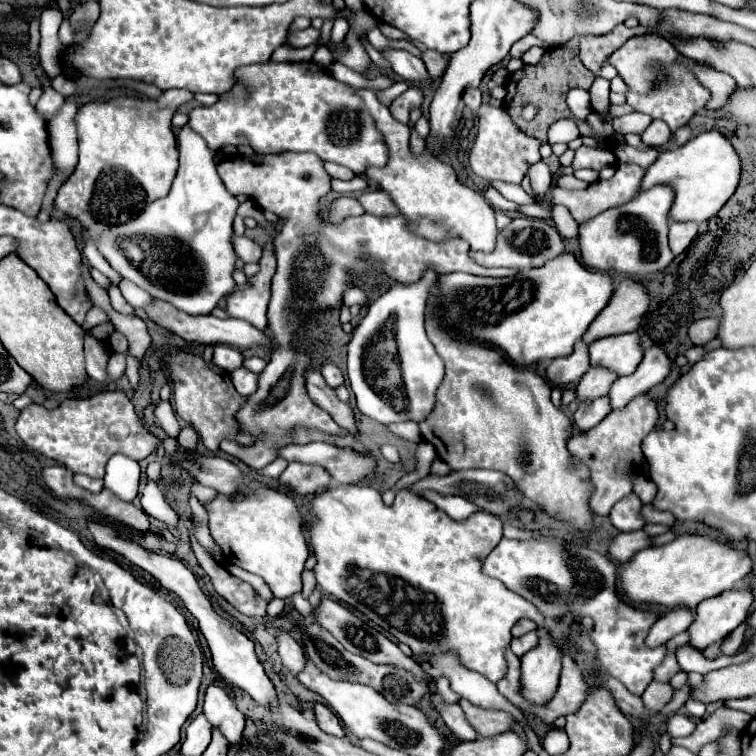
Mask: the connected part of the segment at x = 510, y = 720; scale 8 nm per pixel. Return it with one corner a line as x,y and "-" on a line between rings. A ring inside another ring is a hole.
466,699
460,701
460,707
464,709
464,713
466,713
468,721
472,723
472,727
484,737
494,737
494,735
508,733
508,731
512,731
512,725
516,723
516,719
506,711
484,709
484,707
472,705

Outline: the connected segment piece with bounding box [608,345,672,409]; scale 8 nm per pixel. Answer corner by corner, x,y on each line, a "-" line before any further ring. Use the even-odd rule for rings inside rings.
658,345
650,347
644,353
644,359
638,365
638,369
632,375
620,377
620,381
616,381
616,385
612,385
612,389
608,393
608,397
612,401
612,409
622,409
636,395
662,383
670,375
670,369
672,369
672,361
668,359
666,351
660,349

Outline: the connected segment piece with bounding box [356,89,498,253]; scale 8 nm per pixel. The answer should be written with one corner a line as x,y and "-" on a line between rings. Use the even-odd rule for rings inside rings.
360,89
356,93
364,97
364,103
368,105
368,111
376,121
376,127
384,133
384,139
388,141
390,149
388,165
384,169
368,169
366,177
392,197
400,215
406,219
406,227
414,235
420,235
430,241
448,241
460,237
470,243
472,251
484,253
494,251
498,229
496,229
496,211
492,209
492,205
486,203
486,199
480,193
462,185
454,169
432,157
428,151
424,151
420,157
414,157
408,147
410,139
408,125
396,121
390,109
378,101
372,89

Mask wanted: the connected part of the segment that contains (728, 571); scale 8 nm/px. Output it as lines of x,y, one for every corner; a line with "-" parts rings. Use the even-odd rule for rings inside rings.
680,535
672,543
648,547
636,553
620,573
624,593
634,603
658,603
666,607
684,605
694,609
700,601
734,589
752,571
752,559
718,539
706,535

